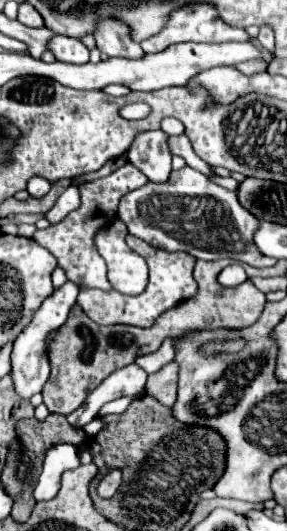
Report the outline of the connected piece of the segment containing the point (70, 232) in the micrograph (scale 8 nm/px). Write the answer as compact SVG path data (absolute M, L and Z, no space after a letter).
M124 164L122 168L114 170L110 176L106 178L98 178L86 184L80 184L80 208L76 208L74 212L70 212L62 222L48 226L46 230L36 230L34 232L34 240L38 244L42 244L56 260L58 266L64 268L68 280L82 284L82 286L90 286L90 288L100 288L100 290L112 290L112 286L108 284L106 278L106 264L102 260L102 256L96 252L94 246L94 238L96 232L100 232L100 228L108 226L114 218L116 218L116 208L118 202L124 194L128 194L130 190L136 190L140 186L144 186L148 182L148 178L132 164Z

